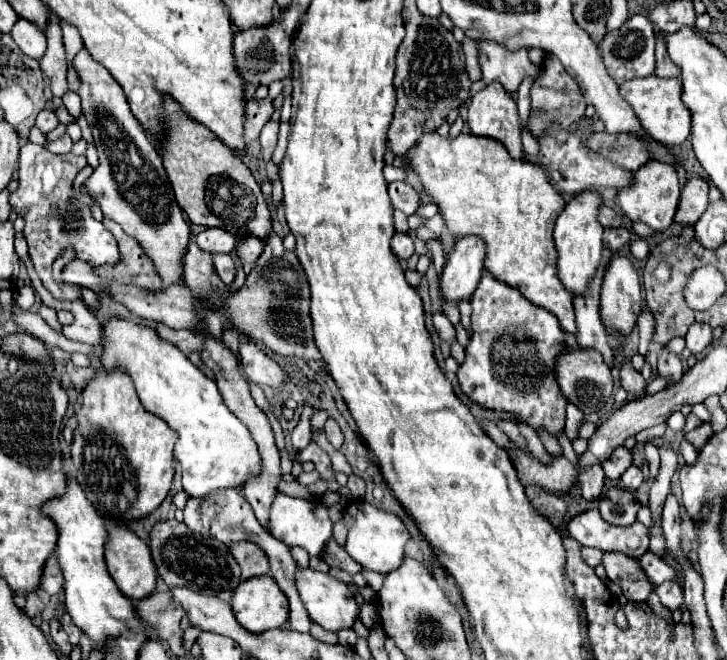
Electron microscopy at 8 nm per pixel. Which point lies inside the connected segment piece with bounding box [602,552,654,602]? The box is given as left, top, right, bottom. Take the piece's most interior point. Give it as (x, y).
(625, 571)

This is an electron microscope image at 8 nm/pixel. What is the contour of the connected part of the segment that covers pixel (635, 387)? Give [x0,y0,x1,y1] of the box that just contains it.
[620,362,646,394]

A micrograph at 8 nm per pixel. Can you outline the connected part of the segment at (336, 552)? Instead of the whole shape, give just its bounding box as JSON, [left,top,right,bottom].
[322,538,362,574]

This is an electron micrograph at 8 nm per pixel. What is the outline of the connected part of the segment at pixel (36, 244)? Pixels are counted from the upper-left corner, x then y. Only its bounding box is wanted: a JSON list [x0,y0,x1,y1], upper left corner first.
[10,142,120,300]

